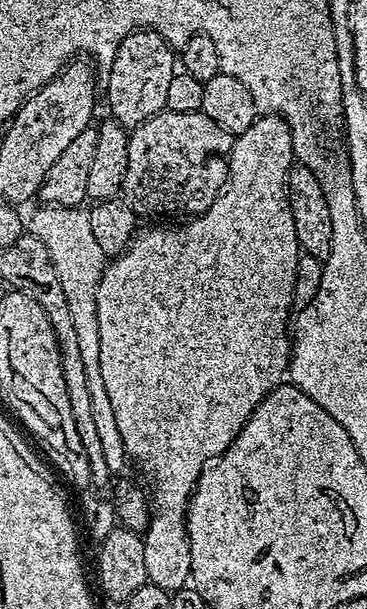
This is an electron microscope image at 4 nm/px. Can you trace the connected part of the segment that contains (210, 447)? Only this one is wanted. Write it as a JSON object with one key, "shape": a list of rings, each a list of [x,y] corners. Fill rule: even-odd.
{"shape":[[[275,115],[257,116],[256,122],[239,134],[232,142],[232,152],[226,158],[226,188],[215,203],[189,220],[181,229],[148,229],[144,234],[131,238],[130,244],[119,257],[113,257],[104,266],[104,274],[96,292],[96,314],[98,315],[98,339],[100,340],[100,366],[102,383],[106,383],[106,395],[110,395],[110,407],[114,407],[114,423],[122,435],[129,458],[140,464],[140,469],[152,480],[150,501],[154,506],[152,518],[142,536],[146,551],[146,571],[151,584],[162,587],[168,593],[183,589],[192,580],[190,567],[190,543],[186,536],[186,514],[188,500],[196,487],[196,480],[209,464],[225,453],[242,431],[250,415],[289,376],[289,361],[292,357],[290,336],[290,314],[294,309],[293,293],[297,285],[297,273],[302,250],[298,234],[294,232],[294,215],[290,211],[286,182],[293,164],[292,139],[283,117]]]}

